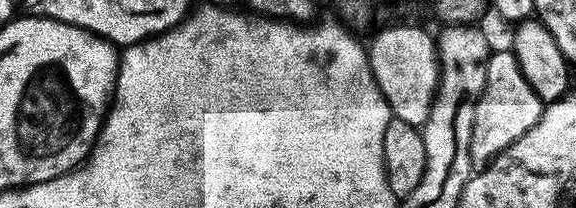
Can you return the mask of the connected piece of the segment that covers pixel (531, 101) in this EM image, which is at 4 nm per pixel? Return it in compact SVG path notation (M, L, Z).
M511 51L494 52L487 65L485 89L475 107L475 127L471 131L471 159L473 160L474 170L484 169L494 157L498 157L504 149L511 147L524 133L531 131L531 127L535 127L535 123L541 117L542 108L543 102L531 87L531 83L525 78L514 53Z

